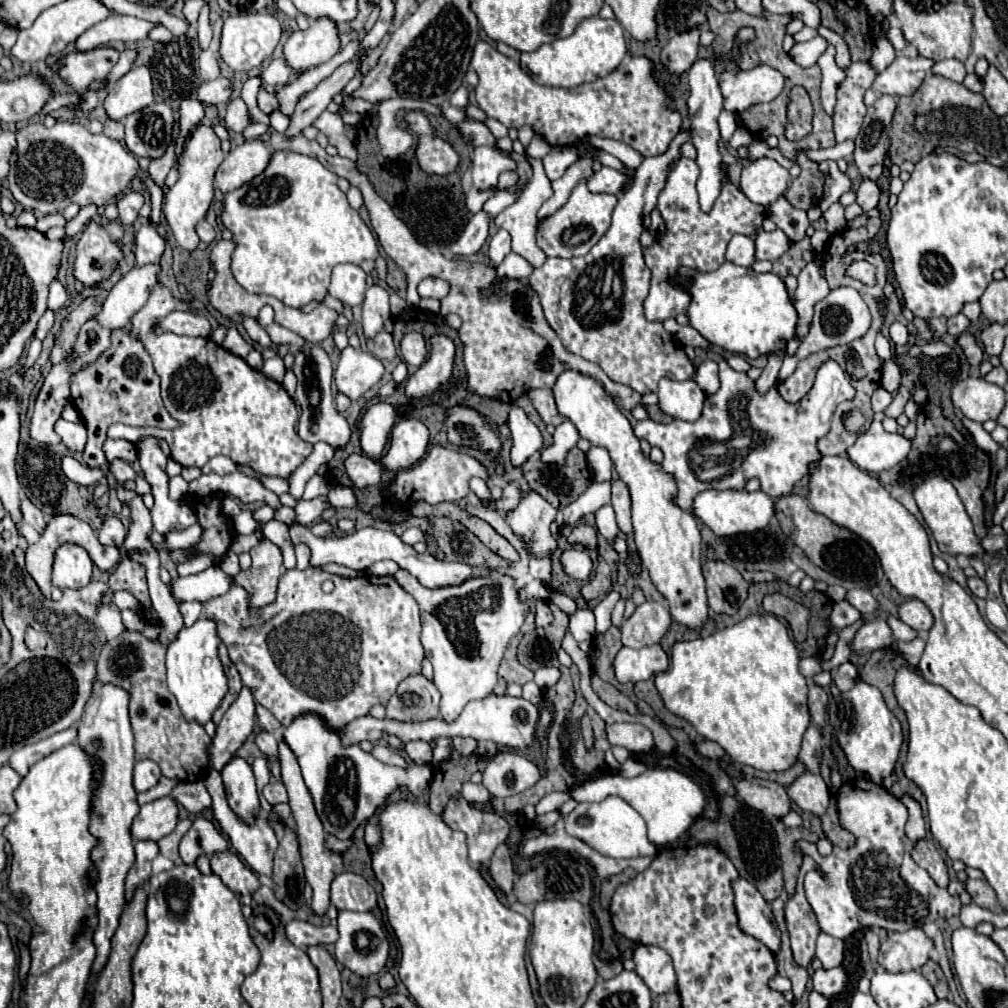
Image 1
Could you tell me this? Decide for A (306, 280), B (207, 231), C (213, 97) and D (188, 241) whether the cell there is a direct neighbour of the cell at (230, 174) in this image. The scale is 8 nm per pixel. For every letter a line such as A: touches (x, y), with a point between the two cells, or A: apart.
A: touches (253, 178)
B: apart
C: apart
D: touches (217, 170)

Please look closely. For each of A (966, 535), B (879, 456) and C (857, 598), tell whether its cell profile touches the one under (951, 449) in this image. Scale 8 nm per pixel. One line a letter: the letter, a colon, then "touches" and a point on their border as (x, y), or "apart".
A: touches (957, 495)
B: touches (899, 462)
C: apart

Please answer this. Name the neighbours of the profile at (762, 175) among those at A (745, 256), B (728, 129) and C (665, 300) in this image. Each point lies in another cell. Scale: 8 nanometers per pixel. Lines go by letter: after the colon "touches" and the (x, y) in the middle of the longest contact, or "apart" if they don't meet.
A: apart
B: apart
C: touches (750, 199)

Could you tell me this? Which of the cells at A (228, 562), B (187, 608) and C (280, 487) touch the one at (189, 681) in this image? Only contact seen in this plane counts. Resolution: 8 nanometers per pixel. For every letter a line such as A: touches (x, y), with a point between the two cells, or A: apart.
A: apart
B: touches (195, 622)
C: apart

